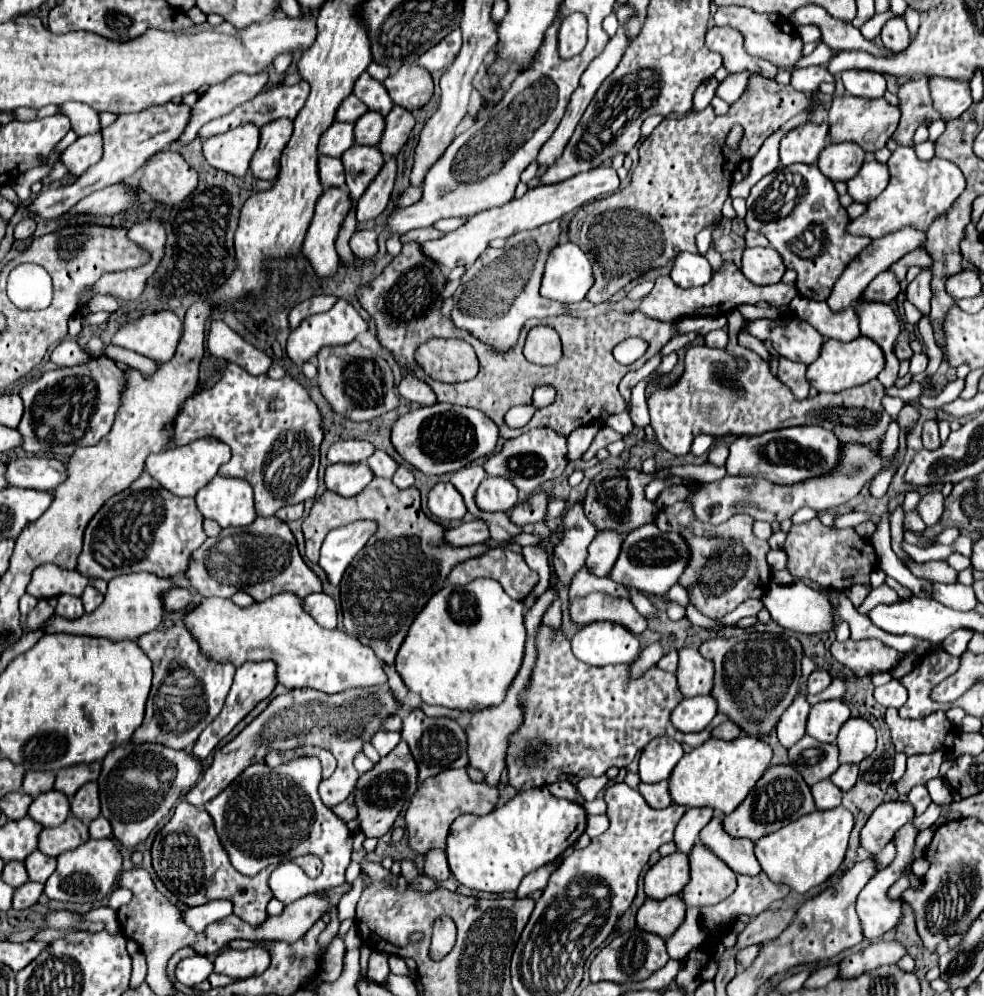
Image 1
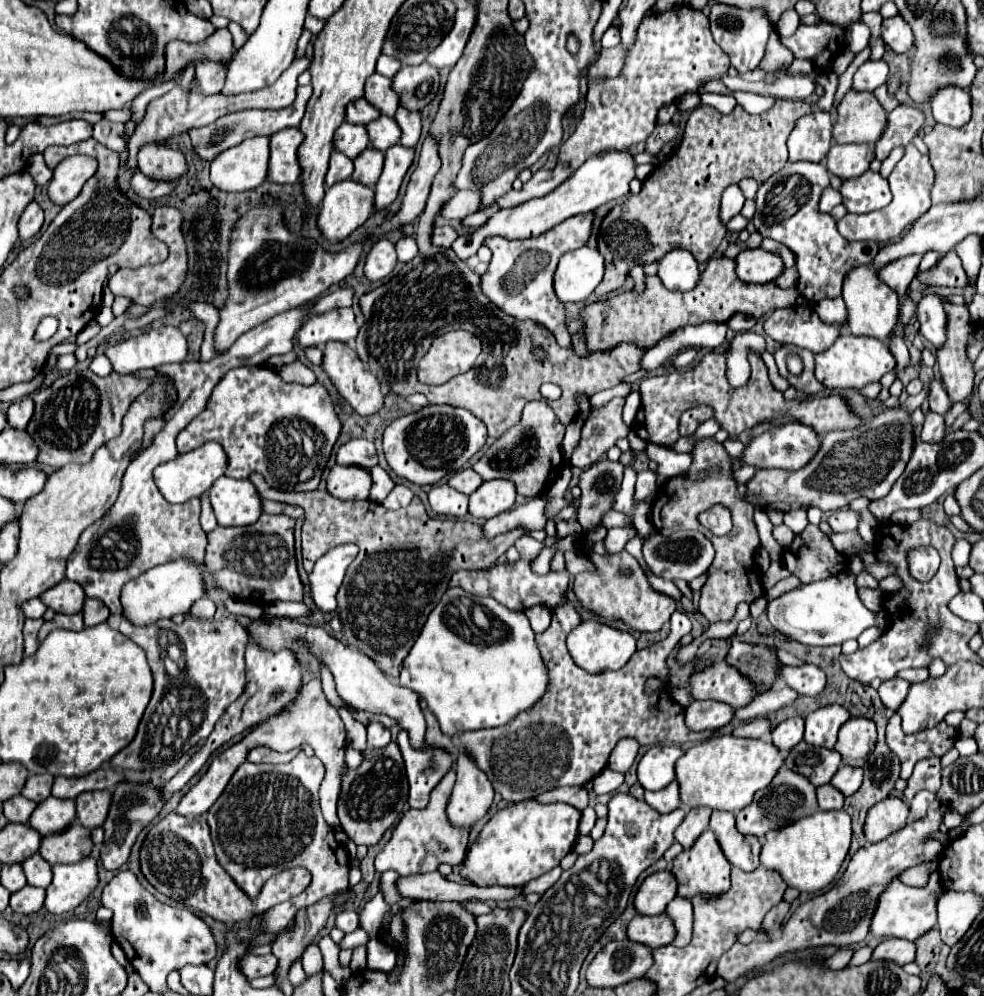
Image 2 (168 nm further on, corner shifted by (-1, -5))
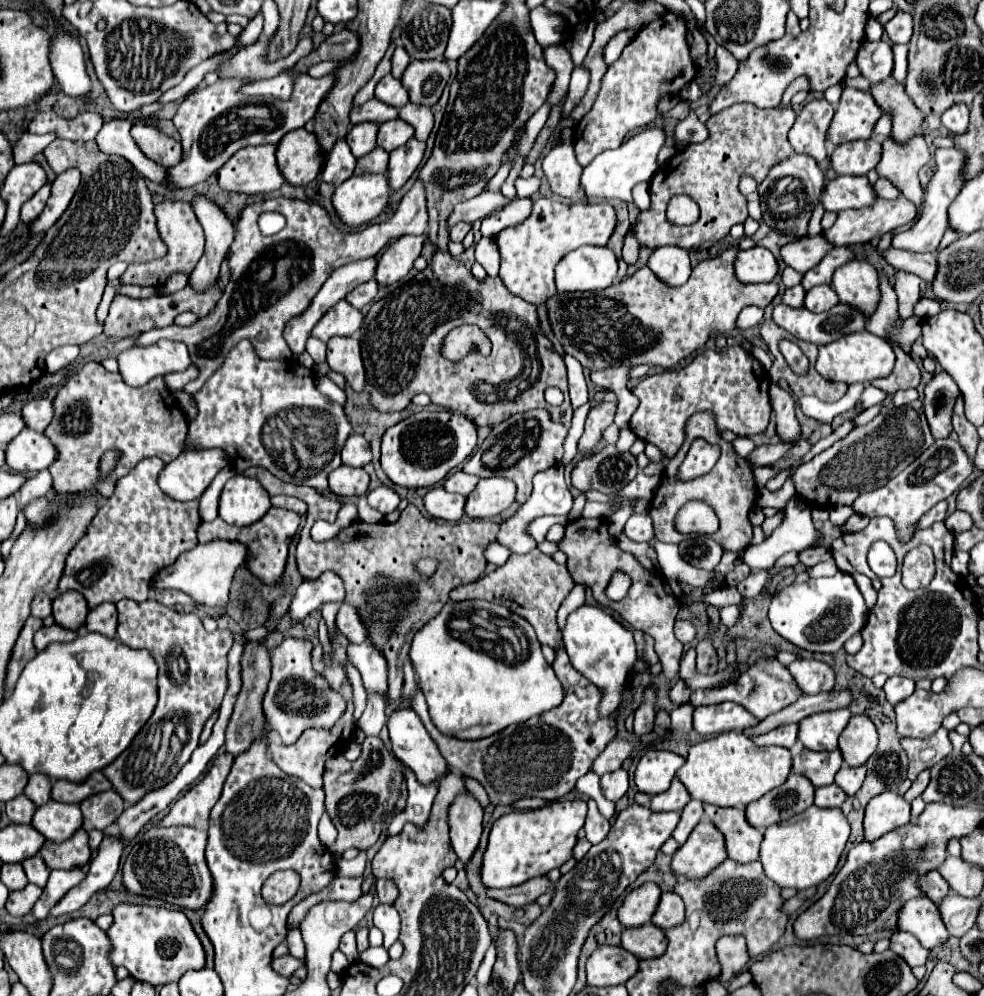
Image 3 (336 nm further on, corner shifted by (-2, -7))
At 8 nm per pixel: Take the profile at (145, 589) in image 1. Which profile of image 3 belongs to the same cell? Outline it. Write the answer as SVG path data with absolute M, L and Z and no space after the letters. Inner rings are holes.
M210 541L204 545L196 545L188 553L182 553L176 563L168 565L156 575L152 589L180 589L186 591L194 601L204 603L208 607L226 607L230 601L230 585L236 569L244 563L248 547L240 541Z

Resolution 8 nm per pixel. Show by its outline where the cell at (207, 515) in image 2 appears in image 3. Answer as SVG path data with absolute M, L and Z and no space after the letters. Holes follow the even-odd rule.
M226 465L210 483L210 487L200 497L200 517L202 521L212 521L218 517L218 497L224 487L224 483L236 475L236 469L232 465Z

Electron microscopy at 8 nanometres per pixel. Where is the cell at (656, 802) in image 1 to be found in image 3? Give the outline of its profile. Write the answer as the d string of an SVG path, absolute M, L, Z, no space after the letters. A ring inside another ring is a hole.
M674 779L668 791L652 797L652 809L654 811L682 811L688 801L690 801L690 795L686 787L678 779Z

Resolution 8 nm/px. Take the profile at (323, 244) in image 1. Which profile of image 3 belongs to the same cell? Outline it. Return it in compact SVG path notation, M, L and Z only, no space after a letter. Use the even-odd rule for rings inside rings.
M364 173L358 177L352 175L336 187L332 203L338 217L344 223L356 227L380 215L390 193L392 191L386 173Z

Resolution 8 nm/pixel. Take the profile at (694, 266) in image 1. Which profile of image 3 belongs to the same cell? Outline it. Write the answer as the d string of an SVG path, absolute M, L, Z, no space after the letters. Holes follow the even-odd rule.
M666 245L656 247L648 257L648 267L666 283L666 285L684 285L690 277L690 257L682 247Z

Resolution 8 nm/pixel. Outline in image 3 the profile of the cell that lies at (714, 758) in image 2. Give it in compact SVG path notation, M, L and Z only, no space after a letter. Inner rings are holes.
M730 731L690 747L686 763L678 769L692 799L718 807L746 807L768 791L780 787L792 769L792 755L784 747L756 747L744 733Z

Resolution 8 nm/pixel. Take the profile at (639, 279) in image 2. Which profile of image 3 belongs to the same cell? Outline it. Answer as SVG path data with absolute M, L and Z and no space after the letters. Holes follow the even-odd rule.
M631 231L626 234L624 239L622 258L628 265L633 265L637 262L639 257L639 244Z

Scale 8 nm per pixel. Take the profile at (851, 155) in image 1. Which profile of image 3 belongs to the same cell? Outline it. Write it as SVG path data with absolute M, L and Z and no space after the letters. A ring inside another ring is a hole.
M876 139L848 141L830 155L832 169L838 175L866 175L880 161L882 145Z

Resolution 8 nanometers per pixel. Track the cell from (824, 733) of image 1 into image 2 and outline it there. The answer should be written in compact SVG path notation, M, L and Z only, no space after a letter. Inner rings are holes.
M841 705L821 707L805 717L805 741L815 747L831 749L837 741L837 731L851 717Z

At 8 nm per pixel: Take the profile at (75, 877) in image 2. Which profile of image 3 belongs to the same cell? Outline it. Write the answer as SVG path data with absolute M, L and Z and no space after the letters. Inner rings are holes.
M70 869L70 871L52 871L46 887L42 889L40 899L32 907L30 915L38 921L42 921L48 915L48 909L60 901L72 887L76 887L84 879L84 873L80 869Z

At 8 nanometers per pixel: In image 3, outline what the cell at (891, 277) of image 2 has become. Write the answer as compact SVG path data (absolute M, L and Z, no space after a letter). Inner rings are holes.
M938 149L934 159L936 159L938 169L924 189L926 201L924 201L922 217L910 229L906 229L906 231L902 231L900 235L894 237L894 241L892 241L894 247L916 251L916 253L934 253L940 245L940 239L942 239L944 231L948 229L948 207L966 183L966 153L960 151L960 149Z

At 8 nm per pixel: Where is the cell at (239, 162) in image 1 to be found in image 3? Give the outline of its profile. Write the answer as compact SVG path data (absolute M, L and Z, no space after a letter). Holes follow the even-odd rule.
M258 145L240 149L232 161L224 163L218 183L236 193L272 193L282 187L284 177L276 165L276 145Z

